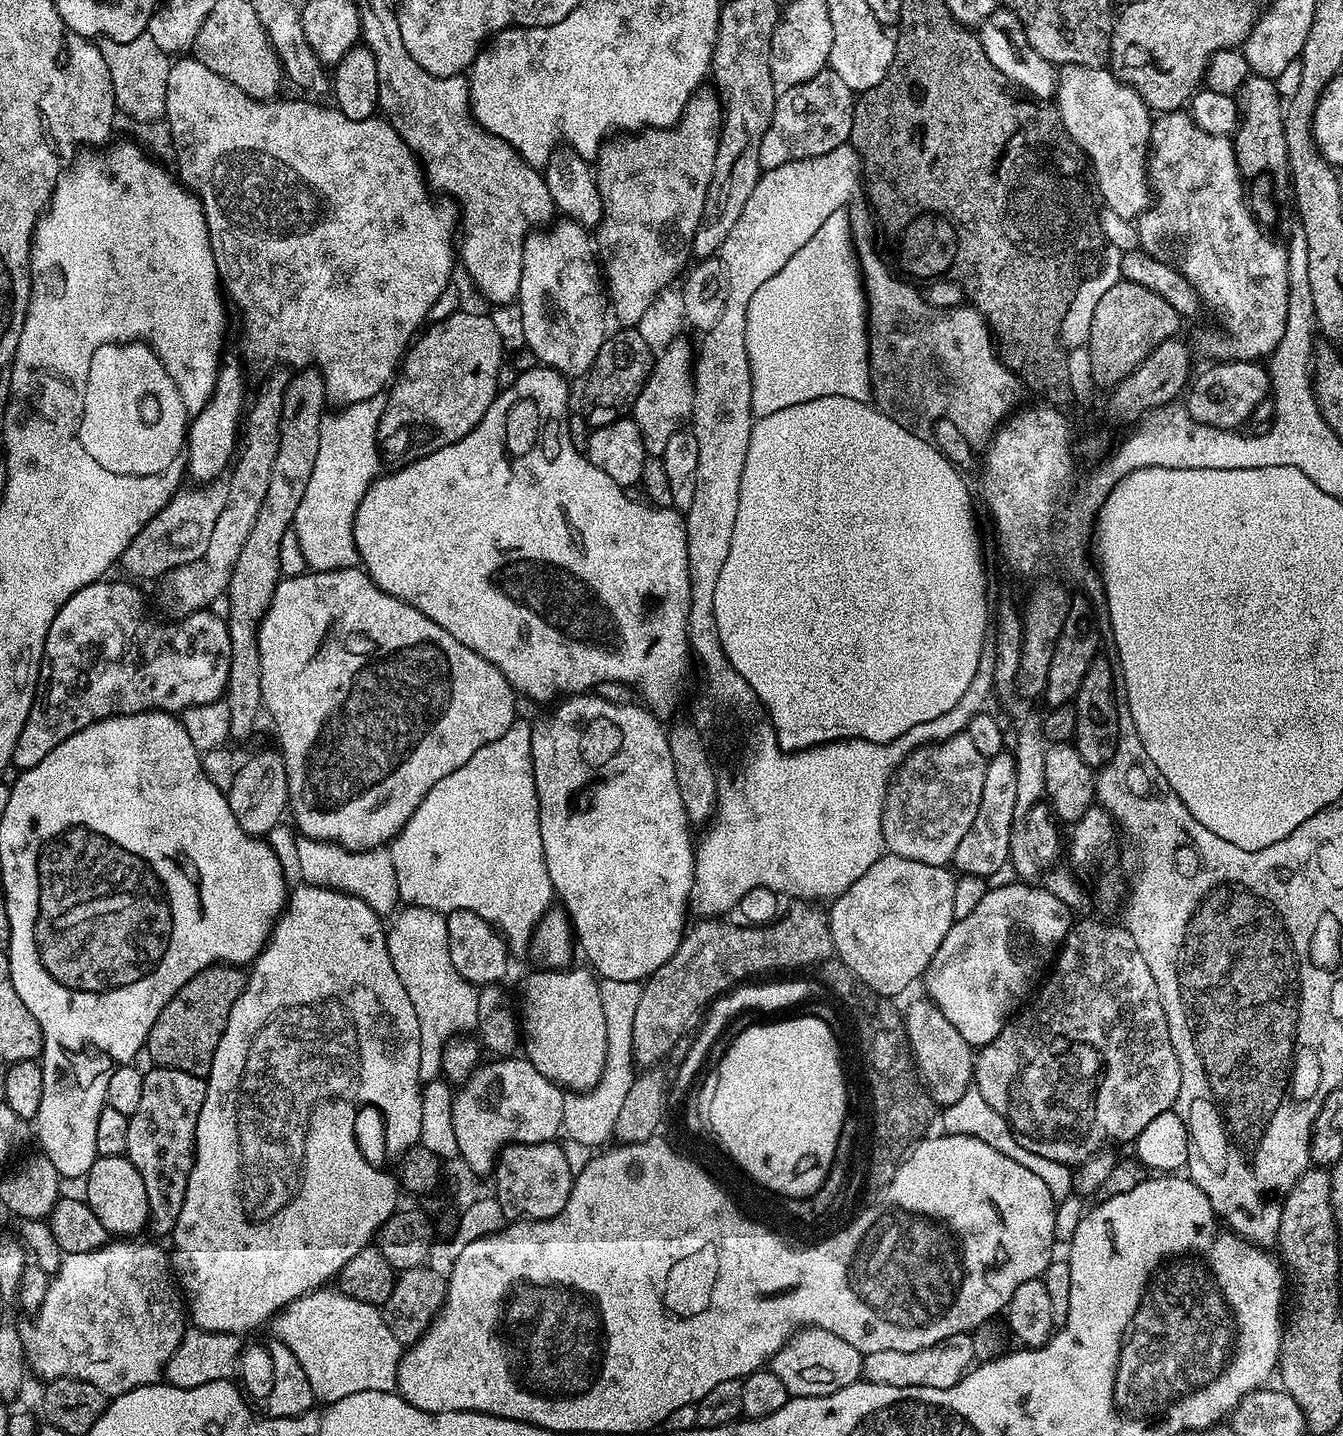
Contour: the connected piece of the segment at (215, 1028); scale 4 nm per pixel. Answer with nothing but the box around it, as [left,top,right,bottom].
[146,964,246,1077]

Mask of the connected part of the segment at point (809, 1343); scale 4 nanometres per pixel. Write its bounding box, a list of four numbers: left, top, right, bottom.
[770,1328,864,1397]

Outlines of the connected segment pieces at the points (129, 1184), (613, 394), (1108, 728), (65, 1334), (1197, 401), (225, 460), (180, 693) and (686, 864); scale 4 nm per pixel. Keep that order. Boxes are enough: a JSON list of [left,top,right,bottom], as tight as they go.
[[83,1155,148,1238],[583,326,654,428],[1074,654,1125,770],[22,1242,186,1397],[1186,360,1270,430],[186,364,246,482],[11,579,230,770],[532,694,696,982]]

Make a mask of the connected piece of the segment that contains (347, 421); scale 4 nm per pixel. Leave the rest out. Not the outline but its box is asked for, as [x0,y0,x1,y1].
[292,396,385,572]

